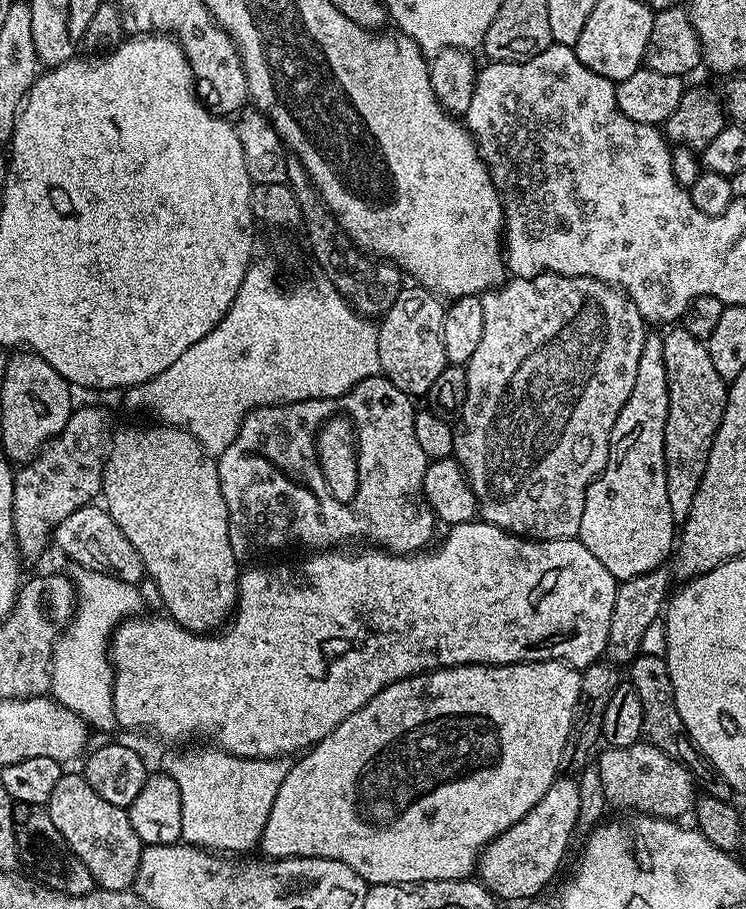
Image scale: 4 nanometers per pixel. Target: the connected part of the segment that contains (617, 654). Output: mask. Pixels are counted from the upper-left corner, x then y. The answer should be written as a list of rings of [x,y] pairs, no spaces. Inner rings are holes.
[[[664,566],[655,568],[653,572],[638,574],[638,578],[621,580],[617,583],[614,594],[614,614],[610,614],[610,634],[606,653],[611,663],[617,666],[628,666],[641,655],[642,637],[648,628],[653,627],[661,619],[673,584],[674,577]]]

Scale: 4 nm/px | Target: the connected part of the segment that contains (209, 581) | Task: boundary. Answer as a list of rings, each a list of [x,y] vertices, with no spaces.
[[[156,427],[160,428],[124,428],[113,435],[108,459],[104,461],[102,504],[110,518],[118,522],[118,530],[130,538],[130,546],[138,550],[147,579],[152,579],[164,603],[163,611],[188,632],[212,634],[235,609],[236,589],[242,571],[241,565],[236,565],[236,552],[232,549],[234,536],[228,527],[228,511],[226,500],[222,498],[217,461],[181,428]]]

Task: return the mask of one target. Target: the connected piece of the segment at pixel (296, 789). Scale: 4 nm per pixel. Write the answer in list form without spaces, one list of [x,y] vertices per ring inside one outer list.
[[[533,660],[530,664],[459,664],[456,668],[437,668],[434,672],[421,672],[407,680],[388,684],[374,698],[359,708],[346,722],[342,722],[326,738],[307,749],[297,764],[289,767],[278,798],[270,806],[266,830],[258,845],[265,857],[285,860],[291,856],[317,856],[342,862],[361,876],[366,883],[421,884],[427,880],[462,880],[477,871],[480,853],[498,834],[510,830],[550,790],[558,778],[562,746],[572,729],[576,703],[580,697],[580,672],[559,660]]]

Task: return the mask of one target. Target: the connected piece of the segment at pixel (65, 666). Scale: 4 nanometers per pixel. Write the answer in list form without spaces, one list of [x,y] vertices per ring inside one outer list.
[[[77,567],[75,571],[76,611],[64,631],[57,636],[56,648],[52,651],[50,696],[57,704],[82,717],[89,729],[108,732],[114,728],[110,659],[112,632],[122,621],[135,617],[143,609],[140,607],[144,600],[137,585],[89,568]]]

